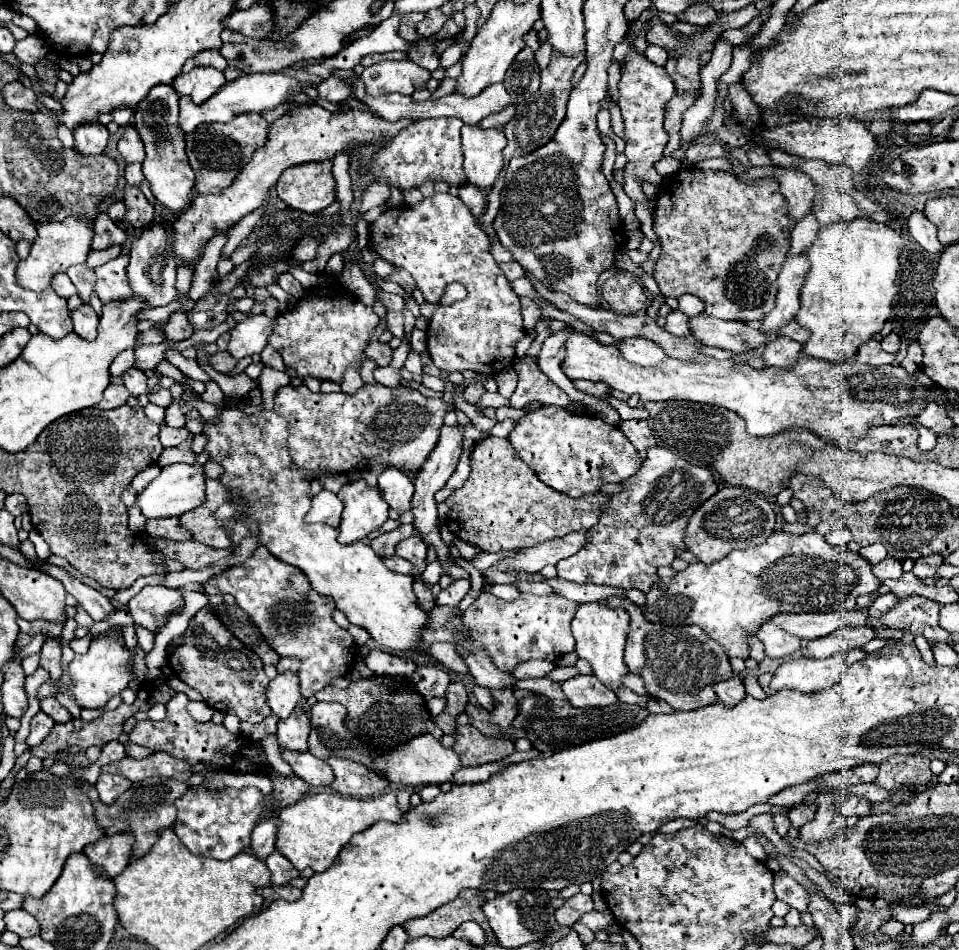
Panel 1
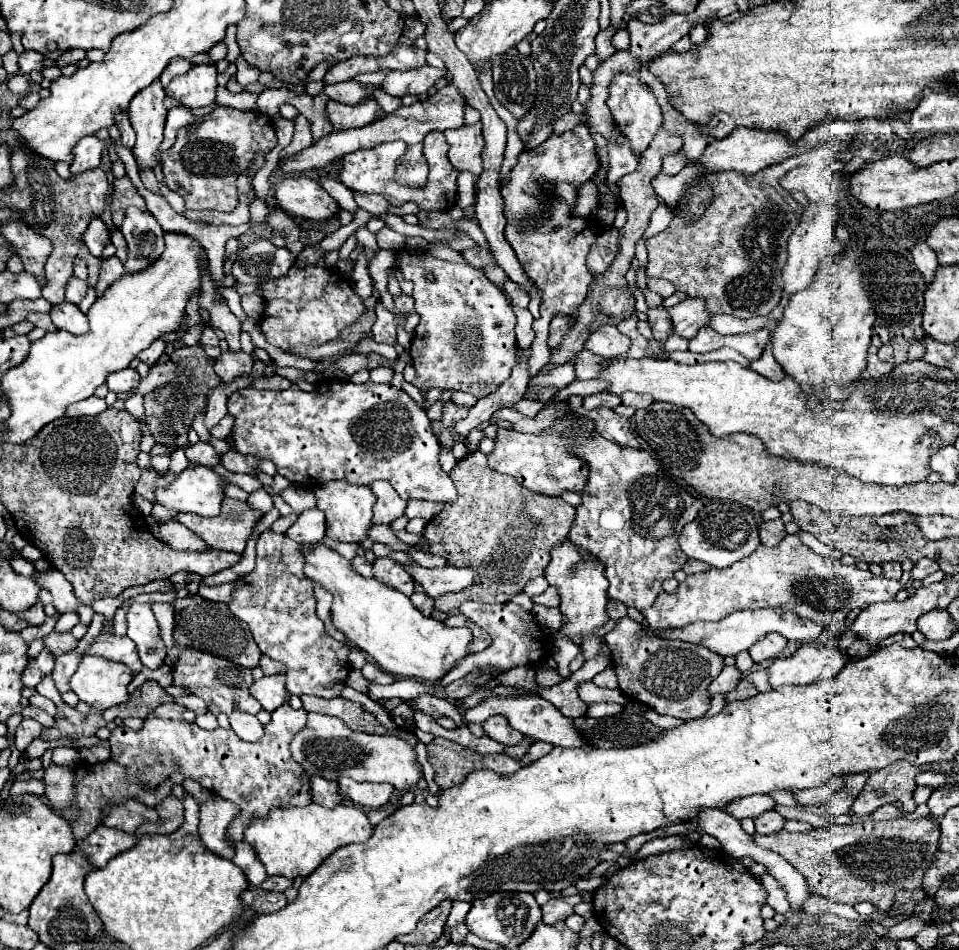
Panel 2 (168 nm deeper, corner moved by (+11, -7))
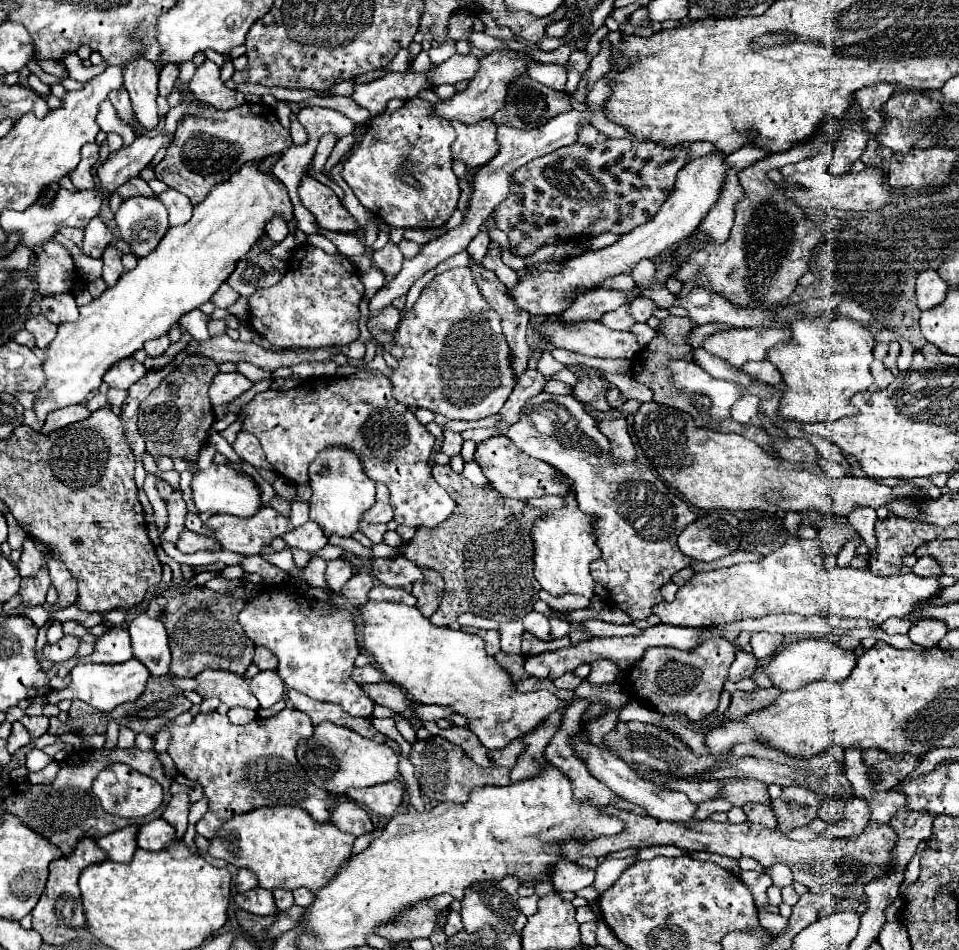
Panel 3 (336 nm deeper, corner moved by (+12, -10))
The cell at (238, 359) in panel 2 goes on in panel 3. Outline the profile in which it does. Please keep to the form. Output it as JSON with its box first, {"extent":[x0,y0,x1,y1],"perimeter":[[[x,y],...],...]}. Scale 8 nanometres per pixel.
{"extent":[209,372,253,406],"perimeter":[[[219,372],[215,374],[211,388],[209,388],[209,398],[213,402],[213,406],[231,402],[233,398],[241,396],[243,392],[247,392],[253,386],[251,380],[247,380],[241,372]]]}

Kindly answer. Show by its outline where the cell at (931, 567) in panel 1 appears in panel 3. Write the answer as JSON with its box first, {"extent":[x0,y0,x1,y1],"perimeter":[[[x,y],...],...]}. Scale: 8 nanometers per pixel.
{"extent":[913,556,941,576],"perimeter":[[[923,556],[917,560],[917,564],[913,566],[913,572],[917,576],[941,576],[941,568],[939,564],[935,562],[935,558],[931,556]]]}

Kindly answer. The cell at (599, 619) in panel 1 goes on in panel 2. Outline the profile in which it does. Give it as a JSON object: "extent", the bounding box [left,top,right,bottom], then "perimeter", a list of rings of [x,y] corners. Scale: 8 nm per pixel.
{"extent":[544,539,610,659],"perimeter":[[[566,539],[564,543],[558,543],[552,551],[550,551],[550,563],[546,567],[544,573],[546,581],[558,589],[562,603],[560,603],[560,611],[566,619],[566,625],[562,629],[562,633],[566,637],[570,635],[584,635],[584,641],[580,643],[580,649],[584,651],[586,659],[594,659],[600,653],[600,637],[592,635],[592,631],[596,627],[606,625],[606,621],[610,619],[606,613],[606,603],[608,603],[608,579],[604,577],[604,565],[596,563],[596,559],[592,559],[592,555],[588,555],[588,551],[580,551],[570,539]]]}

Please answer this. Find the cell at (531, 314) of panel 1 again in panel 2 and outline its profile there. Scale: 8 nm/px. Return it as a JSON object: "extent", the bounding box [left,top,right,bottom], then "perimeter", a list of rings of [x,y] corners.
{"extent":[504,279,530,309],"perimeter":[[[506,279],[504,289],[508,291],[508,295],[512,297],[512,303],[514,303],[516,307],[522,307],[522,309],[526,309],[526,307],[528,307],[530,297],[528,297],[528,293],[524,291],[524,287],[520,287],[518,283],[512,283],[512,279]]]}

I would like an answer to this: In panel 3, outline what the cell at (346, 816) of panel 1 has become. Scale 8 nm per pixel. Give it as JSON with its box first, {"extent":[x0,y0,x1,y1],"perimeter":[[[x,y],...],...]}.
{"extent":[209,806,355,892],"perimeter":[[[267,806],[235,816],[221,826],[209,846],[209,854],[223,858],[237,868],[249,868],[259,876],[259,886],[267,890],[305,886],[315,892],[337,874],[339,866],[349,858],[355,836],[339,830],[333,822],[317,822],[295,806]]]}

